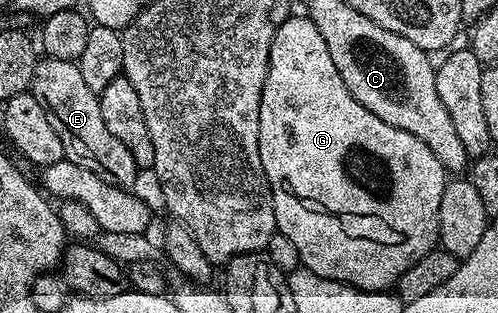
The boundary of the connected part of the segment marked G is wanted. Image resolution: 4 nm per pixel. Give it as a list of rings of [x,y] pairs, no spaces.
[[[291,16],[280,24],[274,49],[270,55],[268,76],[264,80],[264,92],[260,96],[260,132],[258,133],[258,155],[260,164],[266,173],[266,179],[272,192],[272,204],[276,216],[277,233],[288,236],[292,240],[296,252],[300,252],[300,263],[305,269],[316,272],[316,276],[324,276],[333,282],[341,282],[344,286],[354,286],[357,290],[386,292],[391,289],[424,256],[429,250],[439,245],[438,213],[440,212],[440,196],[444,196],[444,188],[448,181],[448,171],[440,164],[440,160],[424,144],[424,140],[416,140],[412,132],[404,128],[396,128],[392,124],[384,124],[380,116],[368,112],[352,92],[348,92],[348,84],[340,80],[340,72],[336,72],[336,64],[332,64],[332,55],[328,52],[328,44],[324,44],[324,36],[312,24],[309,16]]]

